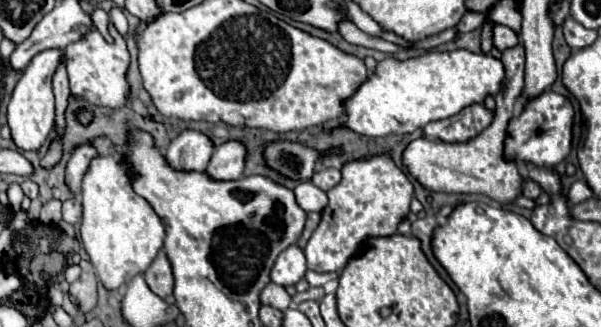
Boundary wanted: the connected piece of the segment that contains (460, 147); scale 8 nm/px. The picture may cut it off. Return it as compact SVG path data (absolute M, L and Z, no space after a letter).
M519 42L517 46L503 50L501 62L505 68L505 78L503 78L503 86L499 88L499 94L495 96L497 100L495 120L489 128L485 128L477 138L469 140L469 144L447 144L447 142L433 142L427 138L417 138L407 146L403 154L403 164L409 168L411 176L417 178L427 190L453 192L459 196L485 194L489 198L495 198L501 204L513 202L517 194L521 192L523 182L521 182L515 162L503 160L503 140L507 134L505 132L507 122L513 116L515 98L519 98L519 92L525 86L523 84L523 68L525 68L523 44Z

